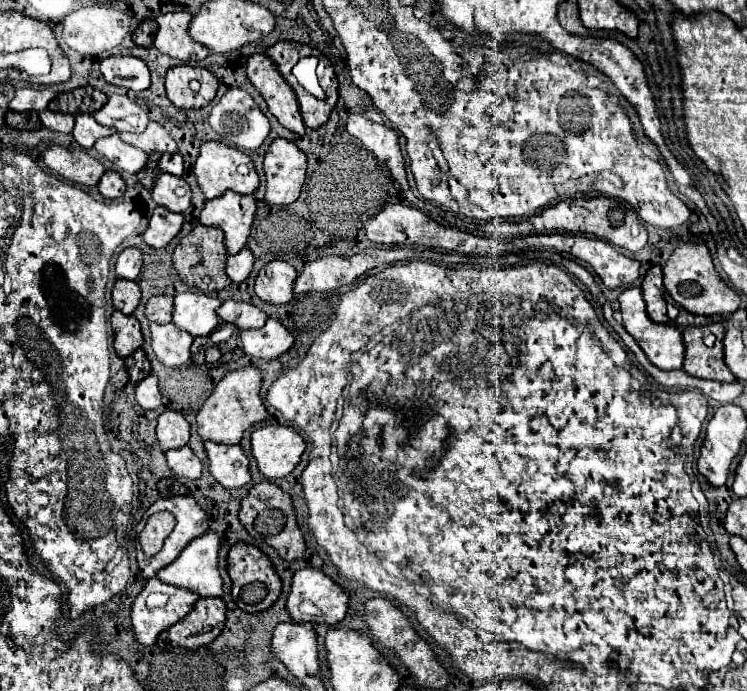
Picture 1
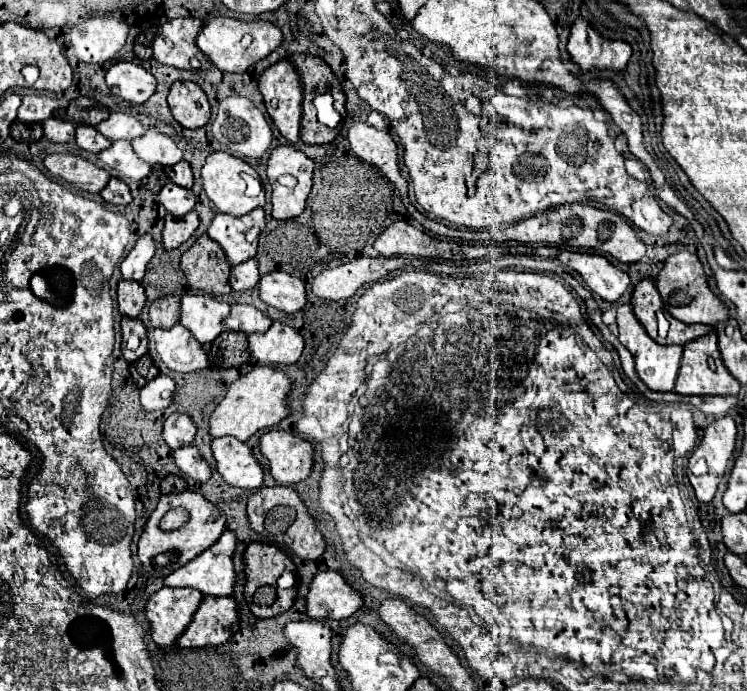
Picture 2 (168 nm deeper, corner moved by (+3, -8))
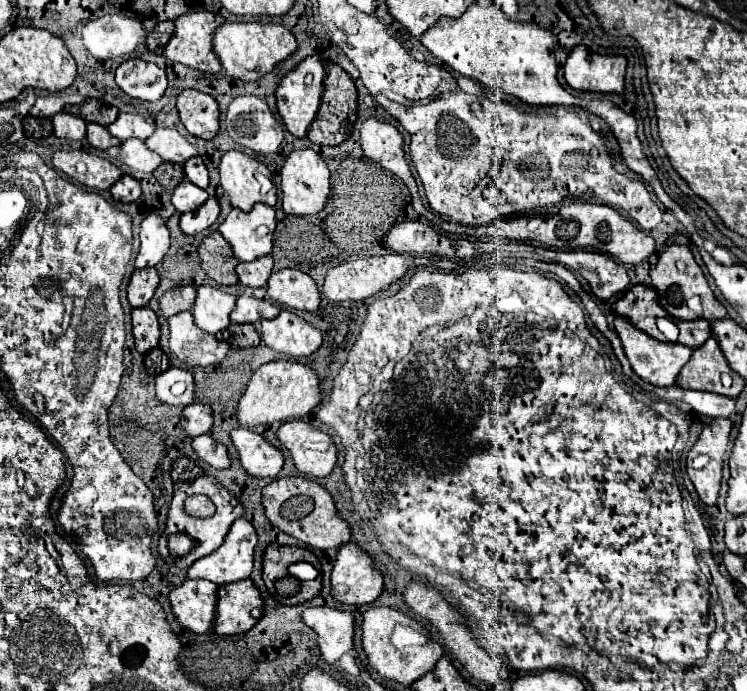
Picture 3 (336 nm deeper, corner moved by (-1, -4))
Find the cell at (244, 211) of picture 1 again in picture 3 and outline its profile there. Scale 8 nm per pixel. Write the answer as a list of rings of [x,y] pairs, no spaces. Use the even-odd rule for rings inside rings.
[[[257,204],[253,206],[251,212],[233,208],[219,226],[221,236],[225,236],[225,240],[233,248],[233,254],[241,262],[267,256],[273,246],[273,230],[275,230],[275,210],[267,204]],[[261,224],[271,228],[271,232],[267,236],[257,238],[255,228],[259,228]]]

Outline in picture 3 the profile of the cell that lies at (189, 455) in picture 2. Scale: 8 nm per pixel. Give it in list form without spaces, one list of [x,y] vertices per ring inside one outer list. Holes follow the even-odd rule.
[[[203,434],[193,438],[191,448],[195,450],[195,454],[205,460],[209,466],[213,468],[229,468],[229,456],[227,456],[227,448],[223,444],[217,444],[211,436]]]

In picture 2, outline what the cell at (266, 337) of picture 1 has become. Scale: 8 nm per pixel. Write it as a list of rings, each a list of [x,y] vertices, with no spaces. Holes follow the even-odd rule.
[[[273,322],[263,334],[249,334],[249,350],[263,364],[295,364],[305,348],[303,336],[285,322]]]

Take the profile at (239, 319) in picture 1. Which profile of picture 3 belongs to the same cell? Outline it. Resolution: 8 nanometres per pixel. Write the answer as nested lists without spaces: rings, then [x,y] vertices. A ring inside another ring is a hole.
[[[239,296],[235,310],[231,312],[233,324],[255,324],[261,318],[275,318],[279,308],[267,300],[257,300],[251,296]]]

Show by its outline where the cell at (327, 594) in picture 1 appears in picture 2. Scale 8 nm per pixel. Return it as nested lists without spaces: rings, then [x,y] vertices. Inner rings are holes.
[[[337,570],[319,572],[307,594],[307,614],[315,620],[343,620],[363,606],[363,598]]]

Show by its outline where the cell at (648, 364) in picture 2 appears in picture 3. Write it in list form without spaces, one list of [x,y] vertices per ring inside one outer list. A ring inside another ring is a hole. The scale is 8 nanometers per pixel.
[[[623,316],[615,318],[615,330],[621,338],[621,344],[625,348],[625,354],[631,362],[631,368],[635,370],[635,374],[639,374],[645,382],[651,382],[655,386],[673,386],[681,368],[687,364],[687,360],[691,358],[691,348],[683,346],[679,342],[659,342],[655,338],[651,338],[649,334],[645,334],[643,330],[635,328],[633,324],[625,322]]]

